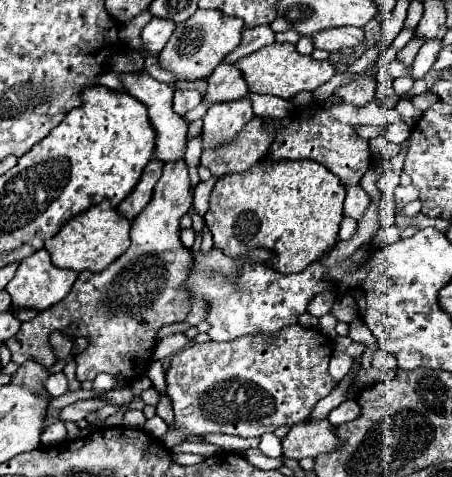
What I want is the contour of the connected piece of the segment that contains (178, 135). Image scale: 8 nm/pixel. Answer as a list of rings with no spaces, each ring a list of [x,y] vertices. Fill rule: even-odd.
[[[147,72],[141,74],[123,74],[125,80],[125,90],[135,96],[139,102],[143,102],[149,110],[149,118],[153,122],[153,128],[157,132],[157,142],[155,142],[155,158],[163,162],[179,160],[185,154],[187,148],[187,122],[173,112],[173,86],[163,84],[153,80]]]

